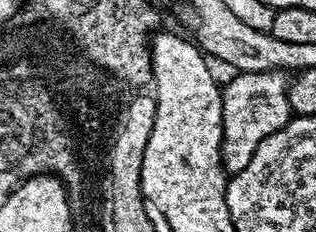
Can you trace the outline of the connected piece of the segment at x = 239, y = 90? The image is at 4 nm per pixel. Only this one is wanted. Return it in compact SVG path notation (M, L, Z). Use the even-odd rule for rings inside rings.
M282 70L239 72L231 75L226 82L222 88L222 154L243 165L249 162L256 149L269 141L272 134L283 131L289 125L286 123L292 119L290 85L287 73Z

